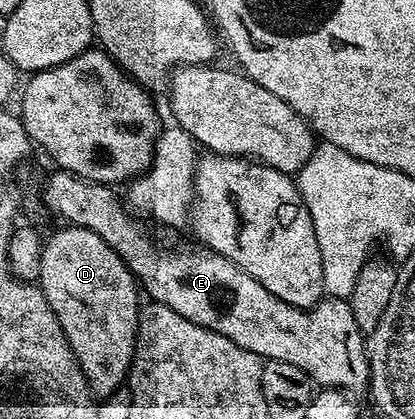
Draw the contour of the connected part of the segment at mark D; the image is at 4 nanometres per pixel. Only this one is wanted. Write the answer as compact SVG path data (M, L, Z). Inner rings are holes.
M70 224L62 227L51 239L47 238L42 243L41 268L37 279L37 285L43 291L49 308L57 316L65 336L69 340L71 350L79 361L83 374L91 386L91 393L96 399L102 400L115 393L126 383L127 376L131 372L131 361L135 355L135 337L139 327L139 312L141 301L141 290L131 270L117 256L97 232L89 232L89 228L72 226Z

